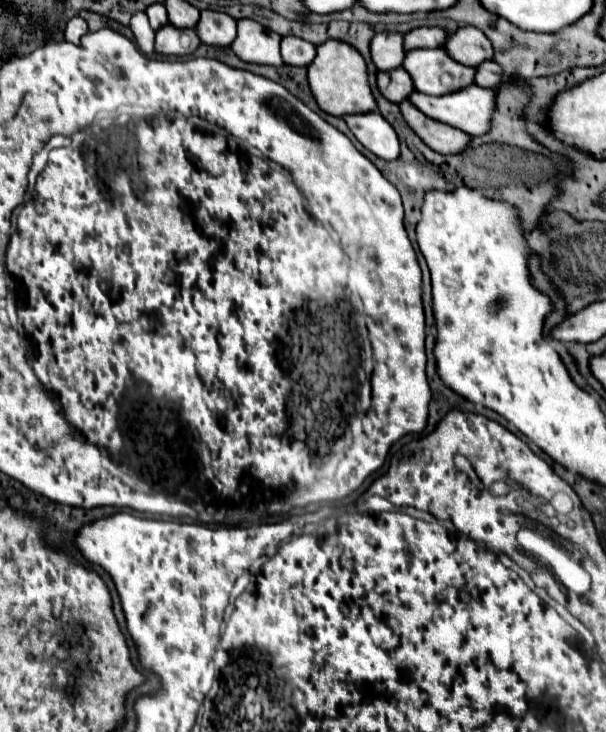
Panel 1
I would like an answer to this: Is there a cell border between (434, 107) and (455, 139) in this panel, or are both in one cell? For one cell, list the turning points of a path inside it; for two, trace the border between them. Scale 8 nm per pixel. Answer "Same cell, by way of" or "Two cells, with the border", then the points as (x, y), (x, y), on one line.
Two cells, with the border (408, 99), (426, 116), (460, 128), (460, 130), (467, 132), (473, 137)

